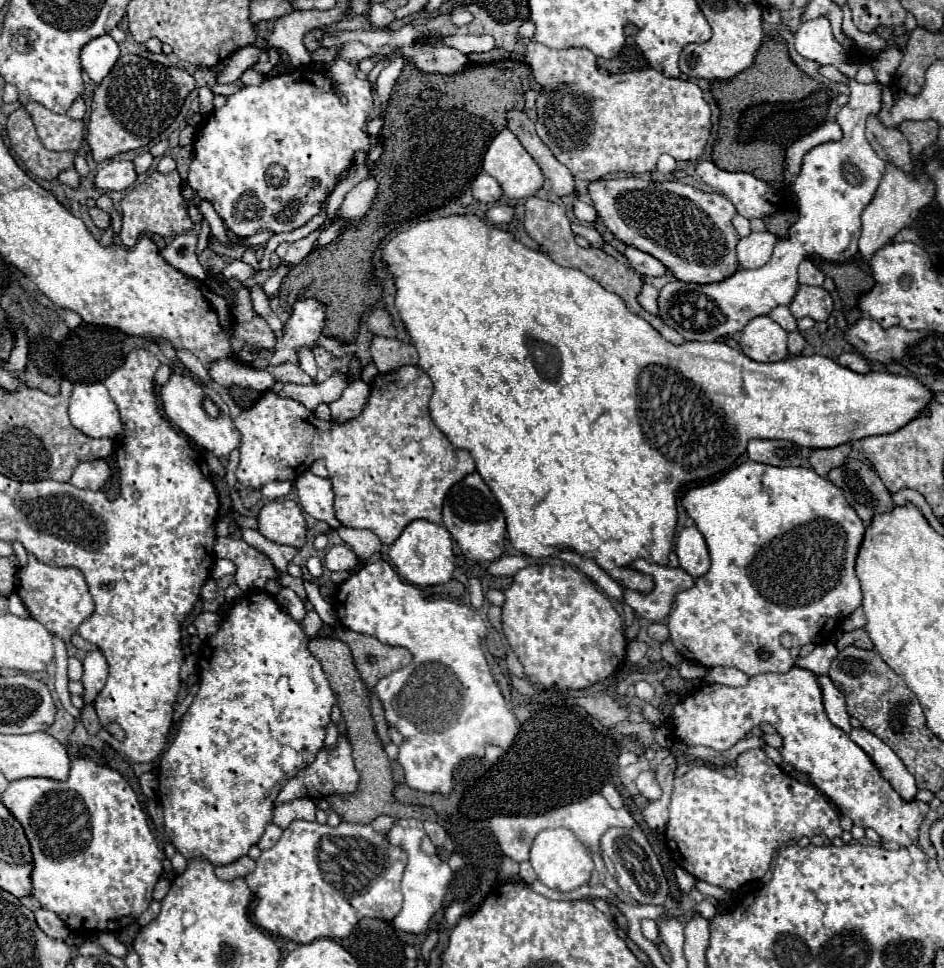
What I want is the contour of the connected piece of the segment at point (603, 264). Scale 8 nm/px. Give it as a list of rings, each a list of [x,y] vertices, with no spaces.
[[[531,196],[527,202],[525,202],[525,220],[523,220],[523,226],[527,230],[527,234],[539,244],[539,250],[549,256],[553,262],[561,264],[561,266],[569,266],[569,268],[577,268],[581,272],[585,272],[587,276],[591,276],[593,280],[597,280],[605,290],[609,292],[615,292],[617,296],[623,298],[623,302],[627,304],[627,310],[641,316],[643,320],[647,320],[667,342],[671,344],[683,344],[685,338],[677,332],[673,332],[673,328],[669,328],[667,324],[663,324],[663,320],[659,316],[653,316],[649,312],[645,312],[639,304],[637,304],[637,294],[641,292],[641,286],[643,286],[643,280],[639,278],[637,272],[633,272],[631,268],[627,268],[625,264],[621,264],[619,260],[615,260],[613,256],[609,256],[607,252],[603,252],[601,248],[581,248],[577,246],[575,242],[575,234],[571,232],[571,222],[569,218],[565,216],[565,210],[555,204],[555,202],[549,202],[549,200],[541,200],[537,196]]]

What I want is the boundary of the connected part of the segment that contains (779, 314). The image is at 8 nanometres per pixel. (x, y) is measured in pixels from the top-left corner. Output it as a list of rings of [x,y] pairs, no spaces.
[[[777,306],[777,308],[769,314],[769,318],[775,320],[775,322],[777,322],[781,328],[785,328],[787,332],[797,330],[797,320],[793,318],[793,314],[789,312],[787,306]]]

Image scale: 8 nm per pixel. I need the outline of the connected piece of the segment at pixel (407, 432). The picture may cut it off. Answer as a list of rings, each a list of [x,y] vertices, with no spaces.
[[[401,366],[395,372],[377,374],[371,382],[371,394],[363,412],[347,422],[321,420],[301,402],[279,396],[275,392],[263,392],[263,396],[247,410],[243,410],[233,422],[241,432],[241,460],[237,468],[237,480],[253,490],[261,490],[273,480],[295,480],[301,472],[317,460],[325,460],[329,480],[335,492],[335,516],[347,528],[367,528],[379,536],[379,540],[391,546],[405,526],[413,520],[429,520],[441,524],[441,506],[453,484],[475,472],[475,462],[467,450],[457,450],[449,444],[445,434],[433,424],[429,416],[429,398],[433,394],[431,378],[419,366]]]

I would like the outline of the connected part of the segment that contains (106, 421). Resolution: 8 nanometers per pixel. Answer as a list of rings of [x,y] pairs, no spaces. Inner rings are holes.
[[[101,382],[75,384],[69,418],[75,428],[91,438],[115,438],[123,430],[119,410]]]

